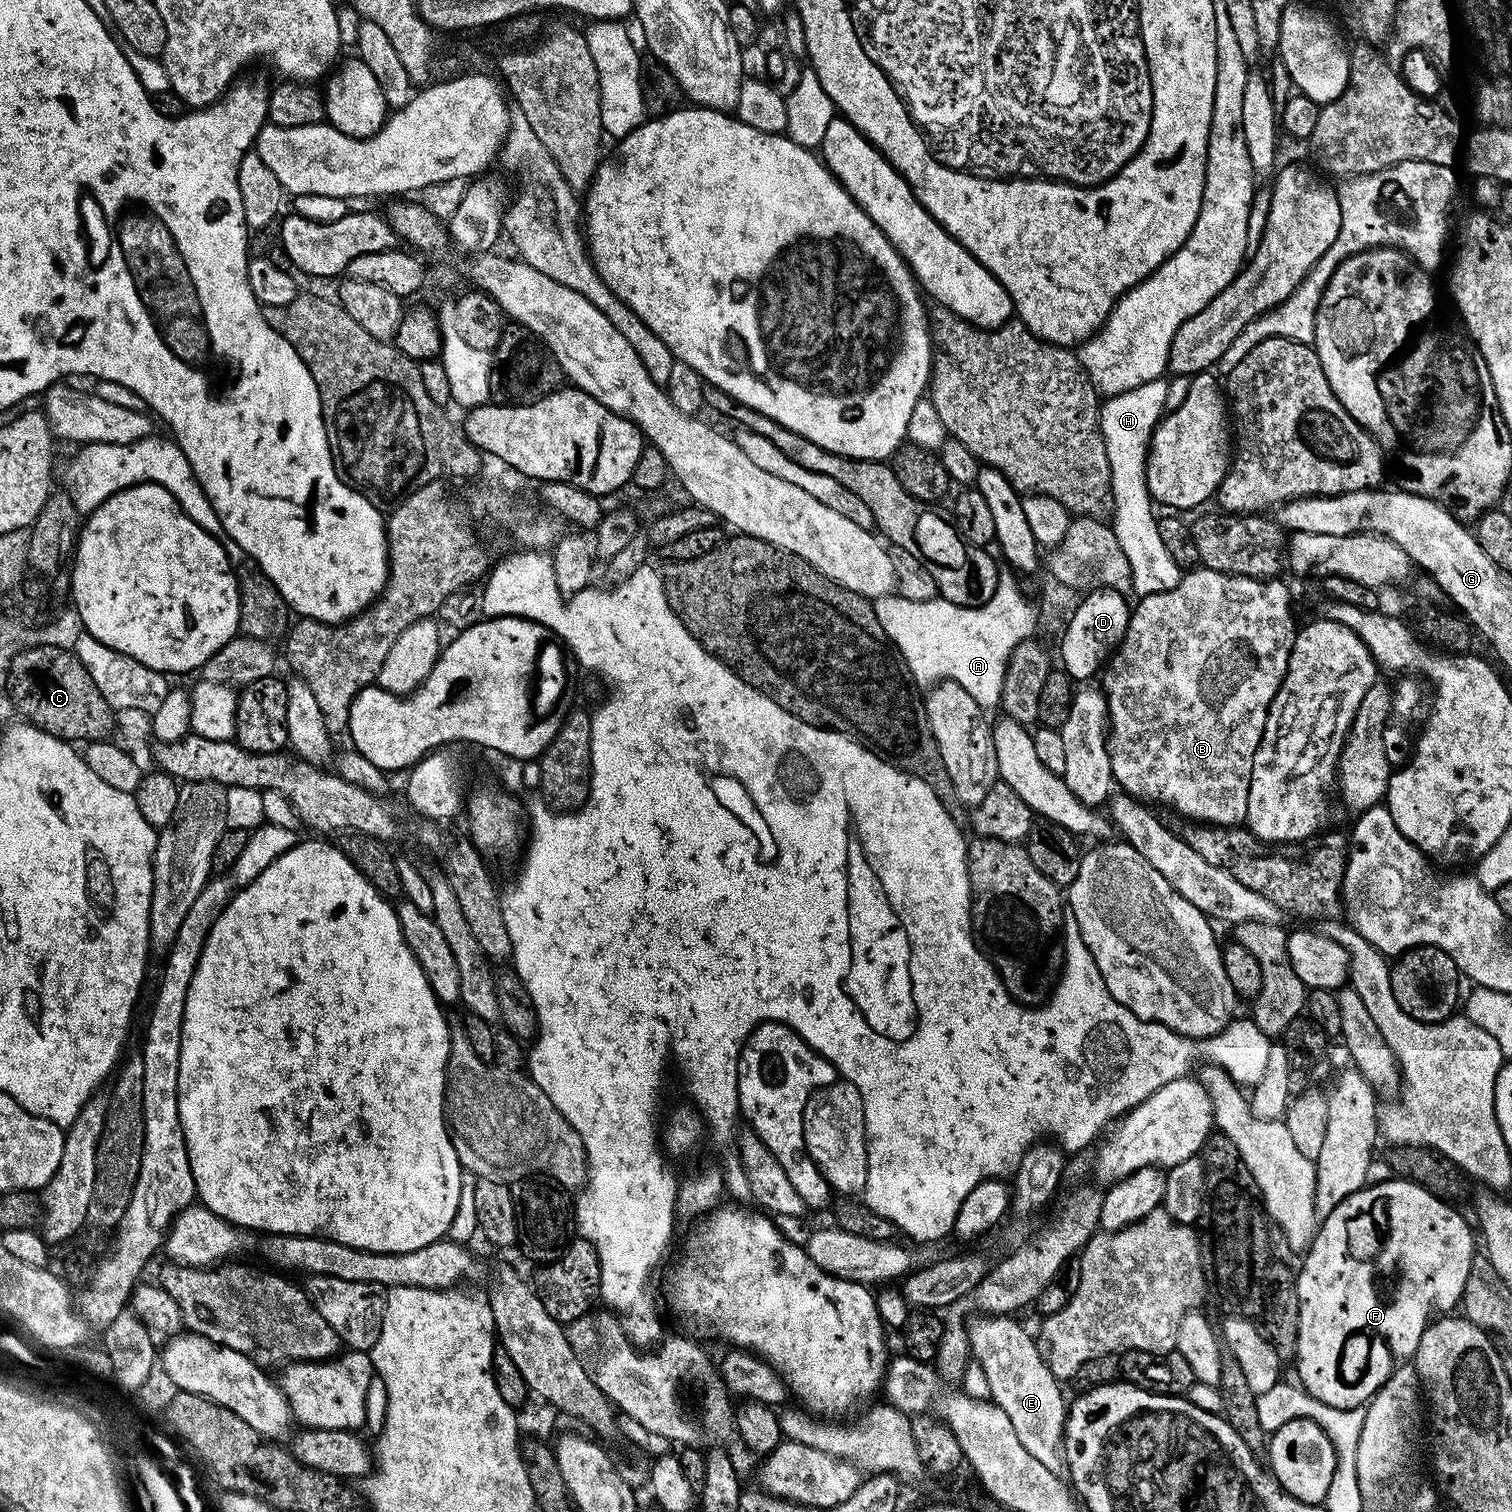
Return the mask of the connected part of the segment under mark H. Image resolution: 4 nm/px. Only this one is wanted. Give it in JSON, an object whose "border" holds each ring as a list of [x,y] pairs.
{"border":[[[1161,378],[1146,386],[1138,386],[1138,390],[1105,399],[1099,409],[1100,436],[1104,439],[1106,458],[1112,471],[1110,498],[1113,503],[1122,503],[1120,520],[1158,518],[1148,489],[1148,450],[1152,447],[1152,435],[1156,433],[1169,407],[1166,381],[1167,379]]]}

